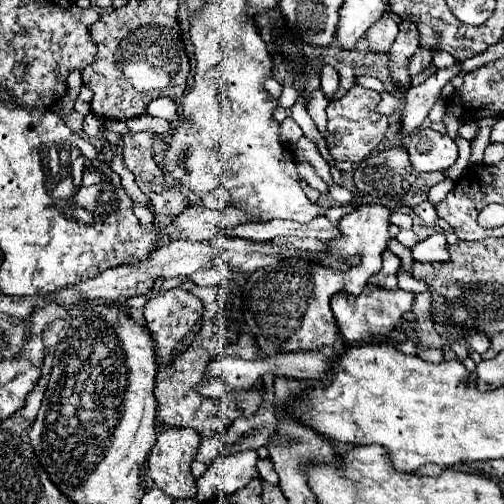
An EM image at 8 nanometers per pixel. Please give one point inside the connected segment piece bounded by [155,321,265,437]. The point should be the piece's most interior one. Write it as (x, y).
(178, 403)

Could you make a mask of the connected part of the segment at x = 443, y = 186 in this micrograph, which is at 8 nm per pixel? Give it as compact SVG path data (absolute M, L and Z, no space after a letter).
M447 177L441 183L433 186L428 195L428 201L433 205L436 206L438 203L443 201L446 197L450 189L452 189L455 185L455 182L452 180L451 177Z

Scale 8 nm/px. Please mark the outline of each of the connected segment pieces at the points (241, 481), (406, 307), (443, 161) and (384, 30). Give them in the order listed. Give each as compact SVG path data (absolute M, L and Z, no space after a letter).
M241 451L235 455L219 457L207 467L207 471L201 477L195 479L197 481L195 499L203 503L217 495L229 495L245 487L253 477L257 477L255 461L257 461L255 451Z
M369 283L369 285L365 285L363 293L359 293L359 295L349 295L349 293L333 295L331 309L333 309L333 315L337 319L341 335L347 341L359 341L359 339L367 339L371 333L389 335L389 331L393 327L397 327L399 319L407 311L411 311L413 299L415 299L415 293L411 293L411 291L403 291L403 289L389 291L389 289L383 289L383 287Z
M421 129L407 141L409 161L415 171L431 173L445 171L457 161L457 145L449 135L441 135L433 129Z
M385 13L377 23L371 25L371 29L367 31L367 39L369 39L369 49L375 53L389 53L395 37L397 37L397 21Z

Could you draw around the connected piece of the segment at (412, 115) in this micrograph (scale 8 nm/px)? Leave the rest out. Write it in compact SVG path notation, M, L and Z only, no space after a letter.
M457 61L453 67L447 69L439 69L435 75L431 75L427 81L423 81L417 87L409 87L407 91L407 101L403 105L401 111L401 119L403 119L403 135L409 135L413 129L417 129L427 113L431 111L431 107L439 101L441 89L451 83L453 77L457 77L461 73L461 61Z

